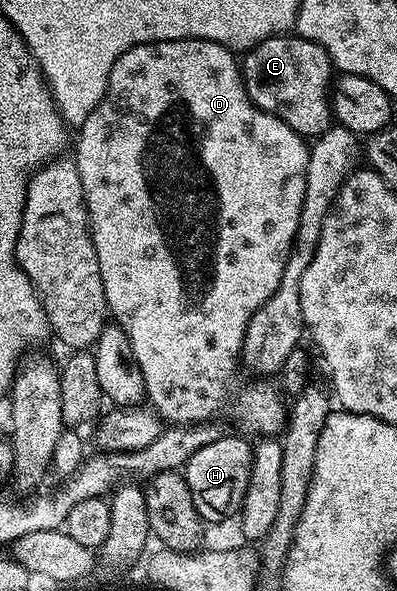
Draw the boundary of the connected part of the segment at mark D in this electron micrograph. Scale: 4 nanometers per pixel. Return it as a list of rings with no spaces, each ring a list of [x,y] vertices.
[[[155,40],[153,44],[143,44],[142,46],[134,46],[130,50],[126,50],[126,54],[119,56],[110,70],[108,89],[102,98],[102,102],[94,110],[94,114],[90,114],[90,118],[86,118],[86,122],[79,125],[78,132],[80,132],[80,137],[77,140],[75,137],[74,140],[74,148],[76,144],[74,159],[78,174],[82,178],[84,201],[88,206],[88,226],[92,229],[94,250],[98,254],[98,266],[100,267],[102,282],[106,290],[108,311],[111,319],[115,323],[122,325],[126,330],[126,338],[130,338],[130,346],[134,350],[134,358],[138,358],[138,366],[142,366],[142,378],[146,382],[146,390],[148,391],[147,403],[155,408],[157,414],[172,426],[187,426],[189,424],[202,424],[211,421],[213,418],[219,417],[216,415],[219,414],[220,407],[223,406],[224,399],[228,396],[228,387],[231,386],[232,379],[236,376],[236,367],[238,369],[241,367],[240,351],[244,346],[244,331],[250,322],[250,318],[263,306],[266,298],[270,298],[270,294],[274,294],[274,290],[278,290],[278,282],[282,282],[282,270],[286,266],[290,248],[294,242],[294,236],[300,225],[302,198],[306,194],[306,162],[308,161],[309,145],[306,143],[305,137],[298,135],[290,126],[286,126],[284,120],[280,120],[274,114],[262,111],[252,101],[244,85],[244,77],[240,75],[240,64],[232,49],[209,40]]]

